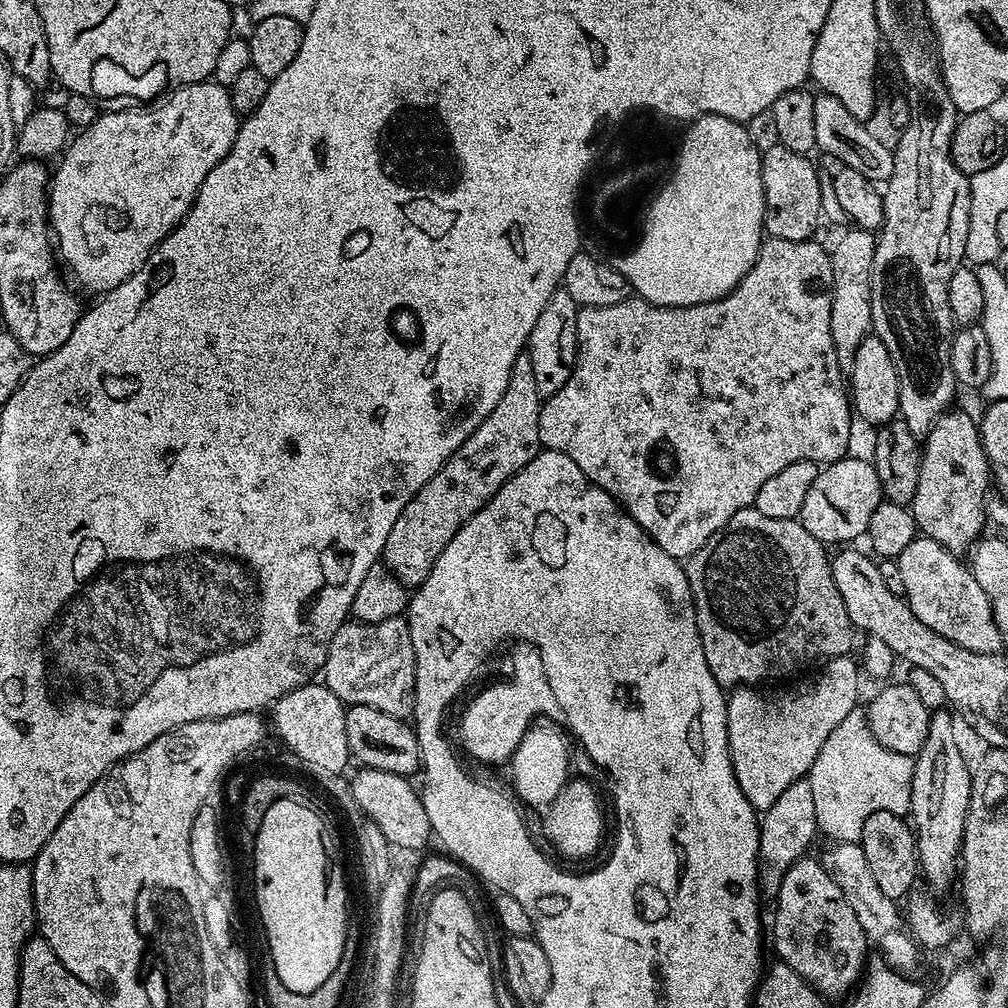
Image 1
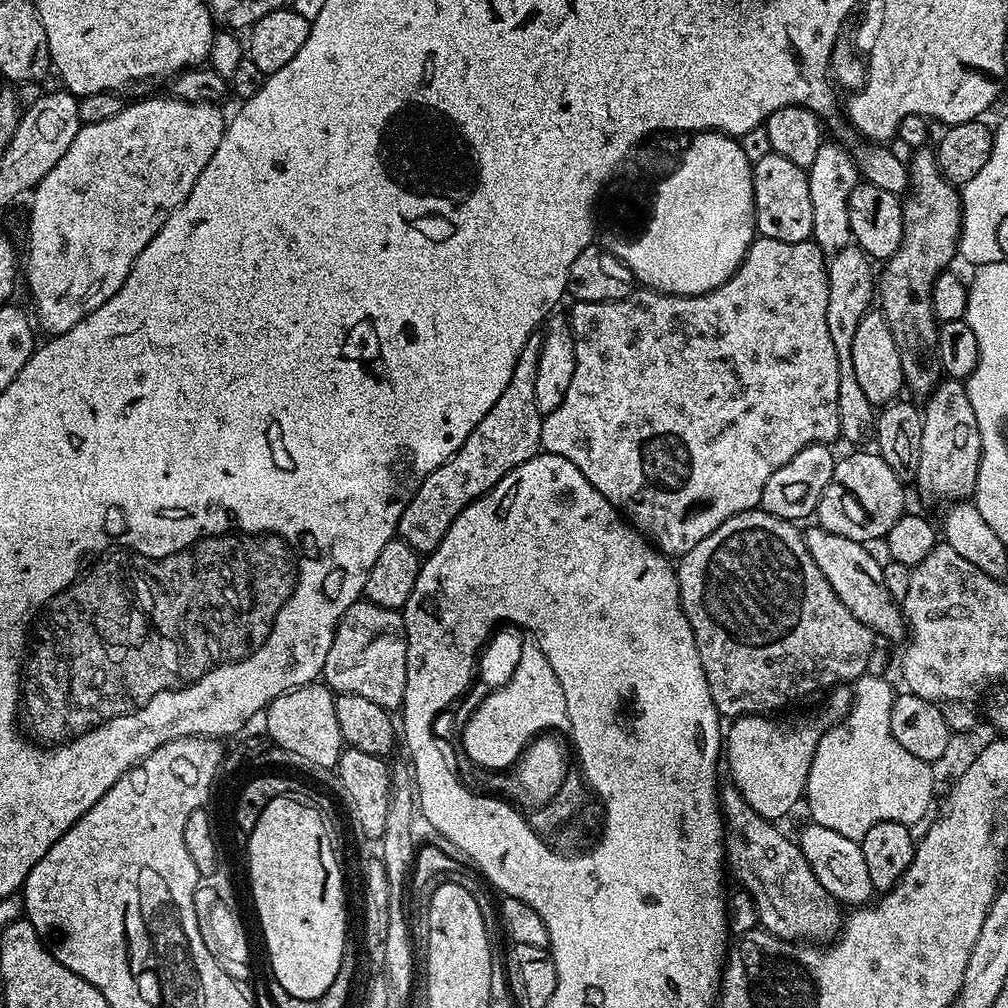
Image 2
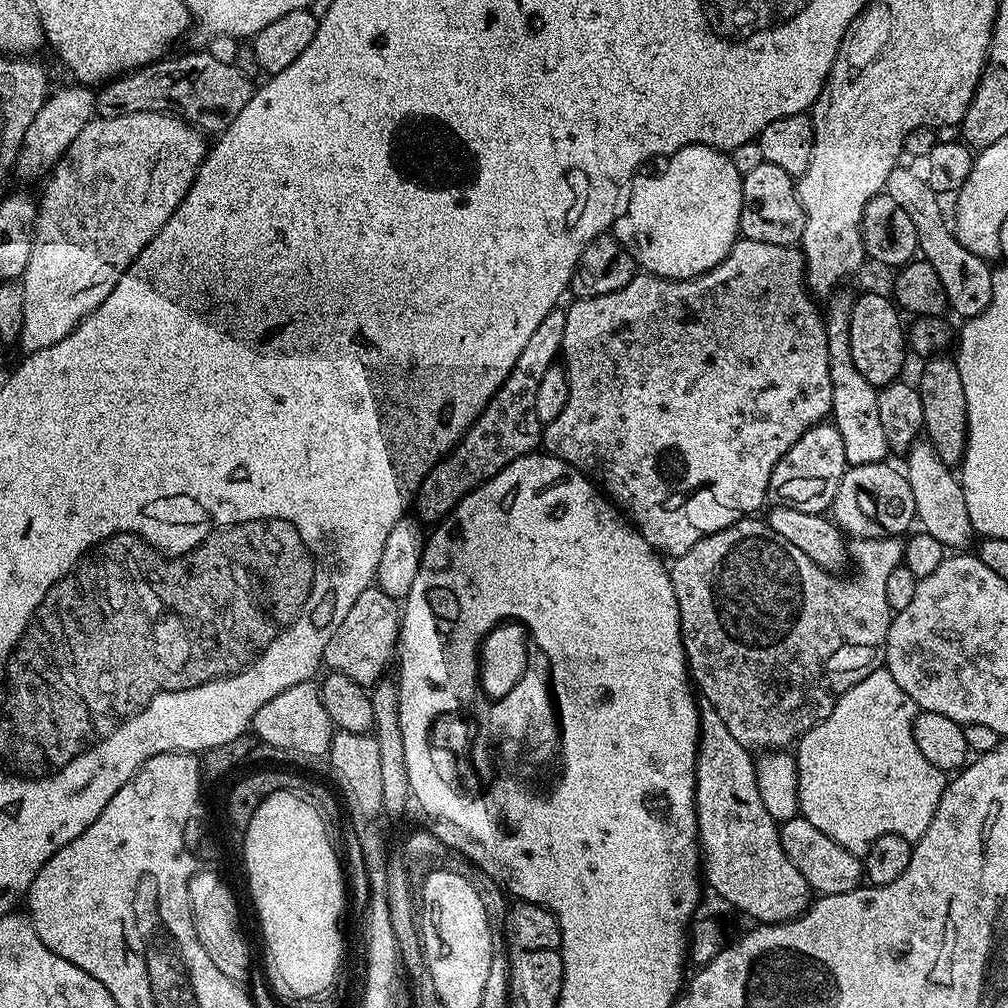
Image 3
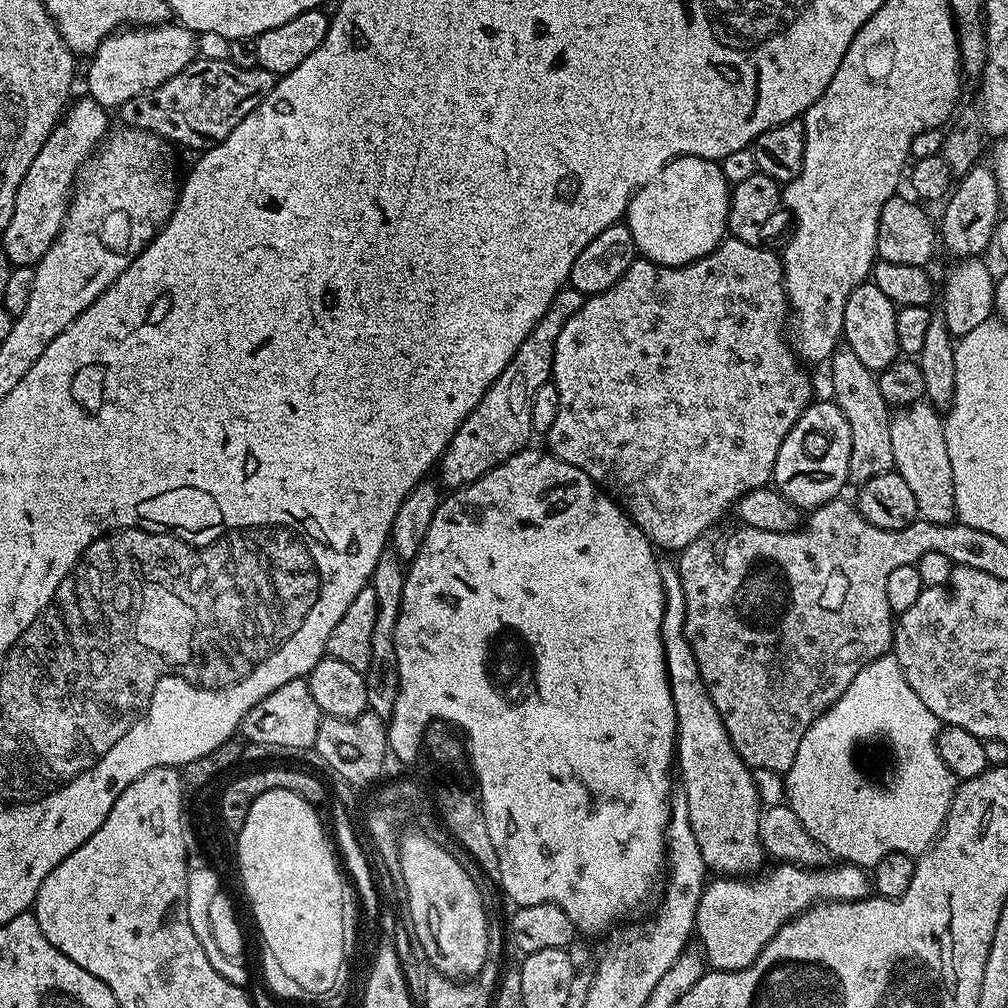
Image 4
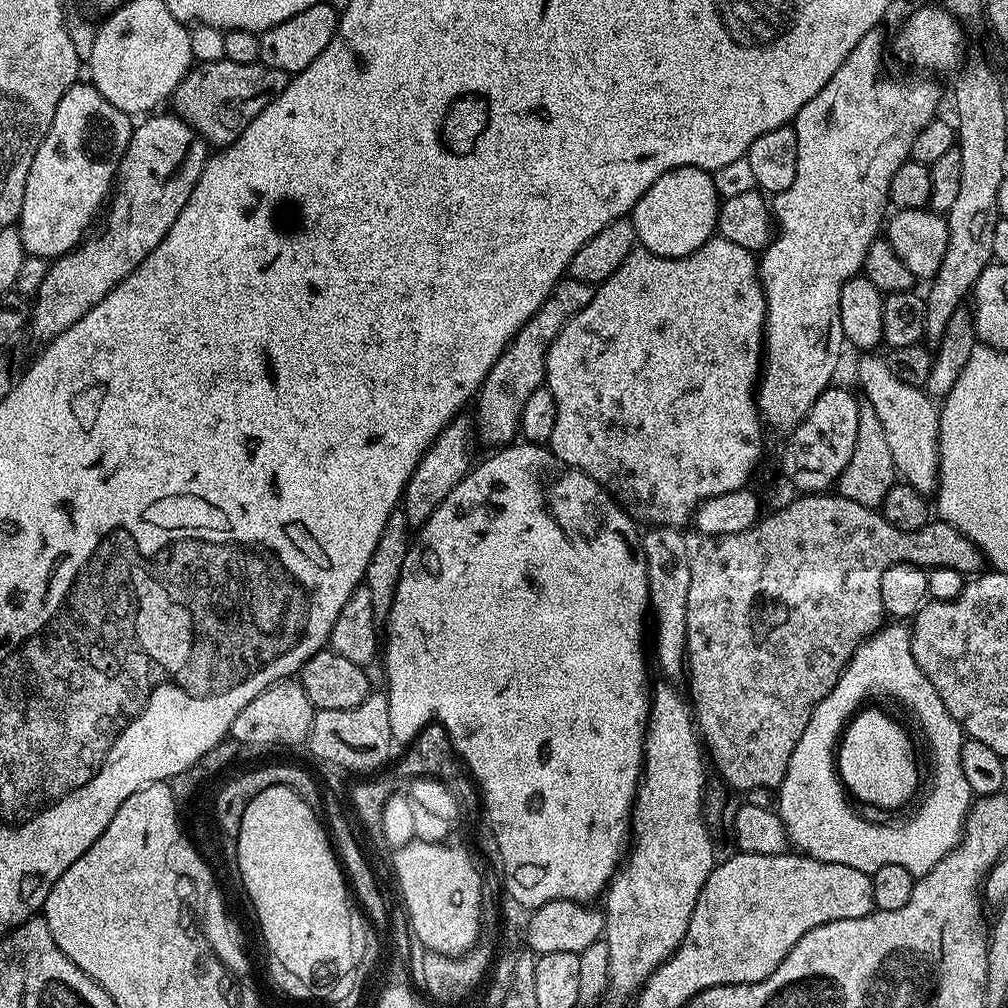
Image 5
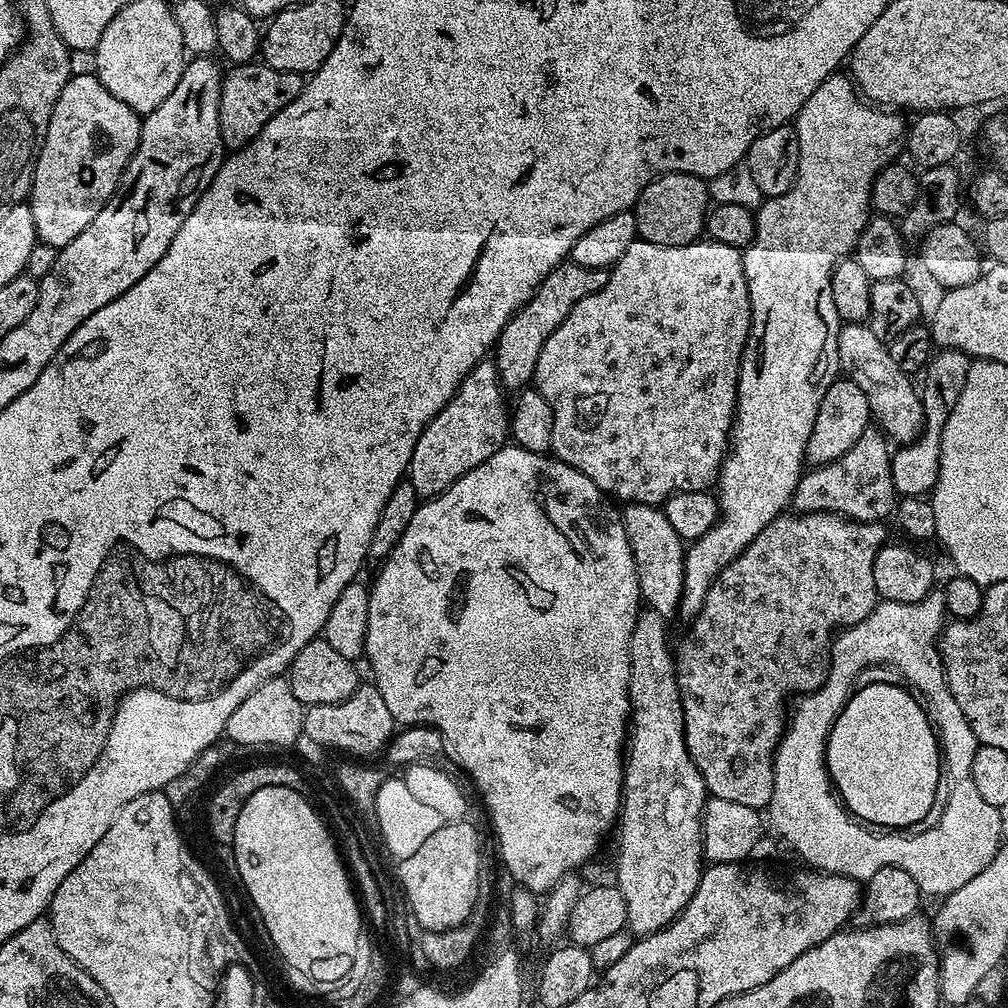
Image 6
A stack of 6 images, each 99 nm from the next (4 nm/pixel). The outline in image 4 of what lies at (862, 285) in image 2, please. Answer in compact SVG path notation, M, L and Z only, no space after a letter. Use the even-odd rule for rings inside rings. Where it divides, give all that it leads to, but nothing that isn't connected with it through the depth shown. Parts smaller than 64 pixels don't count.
M847 346L837 347L830 357L832 364L831 399L846 414L846 422L850 422L850 466L848 478L853 485L865 484L870 478L878 478L878 474L886 474L895 469L894 449L890 443L890 426L892 415L890 405L882 398L880 381L877 373L862 366L854 350Z

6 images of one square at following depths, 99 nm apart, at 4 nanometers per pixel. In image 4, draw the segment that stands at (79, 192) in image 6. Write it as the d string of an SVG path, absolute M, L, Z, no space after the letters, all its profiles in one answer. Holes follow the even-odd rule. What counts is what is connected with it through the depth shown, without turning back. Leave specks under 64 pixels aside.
M77 99L60 117L34 162L30 162L30 170L26 170L26 178L22 178L18 194L14 194L14 214L10 214L10 222L6 222L6 230L2 233L2 251L9 265L18 268L35 266L46 250L50 250L68 213L68 202L72 199L80 167L109 135L108 116L109 113L97 101Z

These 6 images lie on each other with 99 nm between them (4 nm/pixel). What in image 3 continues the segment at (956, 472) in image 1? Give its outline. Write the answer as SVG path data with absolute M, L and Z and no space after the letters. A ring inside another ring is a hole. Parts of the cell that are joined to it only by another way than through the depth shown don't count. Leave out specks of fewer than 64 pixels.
M937 354L923 361L924 369L920 372L918 387L922 398L924 415L923 435L927 443L934 446L938 458L949 466L959 465L964 458L968 441L968 419L966 418L966 394L962 394L962 378L958 374L955 359Z

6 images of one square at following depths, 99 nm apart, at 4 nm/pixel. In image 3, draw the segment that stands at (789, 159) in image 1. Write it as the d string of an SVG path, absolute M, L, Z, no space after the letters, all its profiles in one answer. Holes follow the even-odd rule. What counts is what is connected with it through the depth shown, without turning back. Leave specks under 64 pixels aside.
M766 163L743 173L743 177L740 236L754 242L774 242L774 246L799 245L806 230L806 214L796 192L797 181L794 177L779 166Z

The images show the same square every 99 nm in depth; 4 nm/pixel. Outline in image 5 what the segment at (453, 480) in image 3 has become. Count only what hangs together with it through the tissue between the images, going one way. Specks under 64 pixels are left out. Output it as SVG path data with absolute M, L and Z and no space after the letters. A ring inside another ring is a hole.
M561 278L554 286L554 290L542 302L542 306L518 330L518 334L508 344L506 351L494 362L488 377L484 379L484 385L480 387L478 399L475 401L477 412L474 415L474 432L488 450L496 450L501 446L507 446L517 439L520 431L520 415L522 406L526 406L526 398L534 394L545 383L544 379L544 359L550 350L550 346L558 338L562 326L590 302L594 288L593 285L573 280L571 278Z

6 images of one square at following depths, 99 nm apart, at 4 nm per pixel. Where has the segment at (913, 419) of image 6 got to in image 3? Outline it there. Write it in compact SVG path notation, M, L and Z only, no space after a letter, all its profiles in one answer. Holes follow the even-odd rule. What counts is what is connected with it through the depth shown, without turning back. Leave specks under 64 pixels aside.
M927 442L913 443L911 450L906 453L906 460L906 475L910 482L910 494L914 494L919 527L926 534L930 534L930 538L938 538L938 542L942 542L945 549L967 549L964 547L974 539L974 533L959 475L949 465L944 464L942 458L938 458L934 446Z

